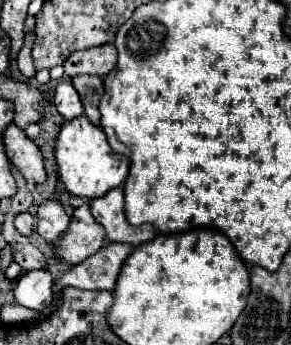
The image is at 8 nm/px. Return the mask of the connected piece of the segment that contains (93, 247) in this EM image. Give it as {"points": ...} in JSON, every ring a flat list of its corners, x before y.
{"points":[[82,205,74,209,70,227,64,231,64,235,52,243,52,253,60,263,78,265,86,257,94,255,102,245,106,245,102,225,94,221,88,205]]}

